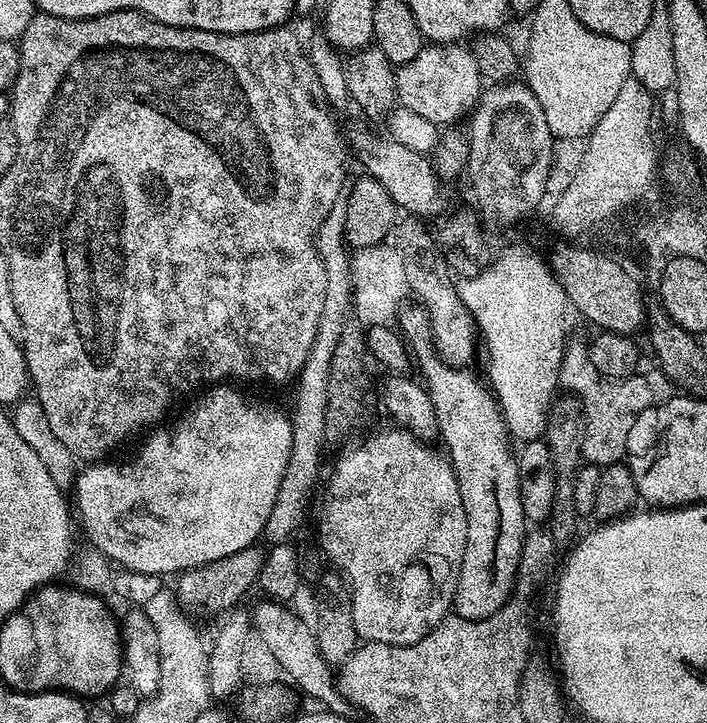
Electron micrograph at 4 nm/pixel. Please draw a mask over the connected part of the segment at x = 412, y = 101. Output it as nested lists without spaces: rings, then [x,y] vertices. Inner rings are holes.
[[[429,43],[410,62],[396,68],[396,99],[414,114],[437,126],[452,126],[471,113],[482,91],[478,64],[467,47],[460,44]]]

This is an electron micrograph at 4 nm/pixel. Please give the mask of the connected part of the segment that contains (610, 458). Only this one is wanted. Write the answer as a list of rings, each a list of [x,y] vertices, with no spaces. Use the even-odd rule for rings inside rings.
[[[569,343],[565,347],[558,384],[561,389],[569,388],[567,391],[578,397],[583,417],[581,457],[587,463],[597,466],[621,463],[627,457],[626,438],[630,438],[630,426],[634,426],[638,414],[666,402],[674,394],[674,385],[664,372],[653,370],[645,376],[640,375],[609,380],[607,376],[600,376],[598,370],[594,370],[594,362],[590,362],[587,347],[583,343]]]

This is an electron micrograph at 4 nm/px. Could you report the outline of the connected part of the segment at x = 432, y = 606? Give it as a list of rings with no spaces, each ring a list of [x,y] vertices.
[[[388,426],[381,432],[365,438],[361,444],[348,448],[336,460],[336,469],[328,476],[328,485],[324,488],[324,497],[320,500],[320,517],[316,520],[316,532],[320,535],[320,548],[324,556],[333,564],[333,569],[342,571],[343,579],[351,591],[352,609],[354,610],[354,626],[358,630],[361,641],[390,644],[412,644],[418,642],[436,624],[442,622],[449,615],[456,598],[458,586],[458,574],[462,566],[462,554],[466,550],[466,510],[462,506],[462,494],[456,481],[456,475],[452,469],[452,461],[439,447],[431,443],[419,440],[414,434],[410,434],[405,428]]]

